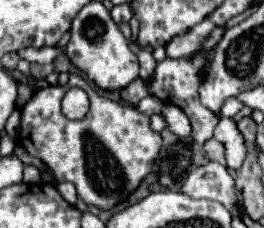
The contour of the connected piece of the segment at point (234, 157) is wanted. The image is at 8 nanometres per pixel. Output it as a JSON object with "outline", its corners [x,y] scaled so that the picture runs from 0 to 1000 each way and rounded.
{"outline":[[[837,518],[822,561],[814,561],[814,614],[845,632],[852,649],[852,702],[860,728],[898,746],[928,684],[936,684],[936,640],[928,640],[928,605],[898,561],[898,535],[883,518]]]}

